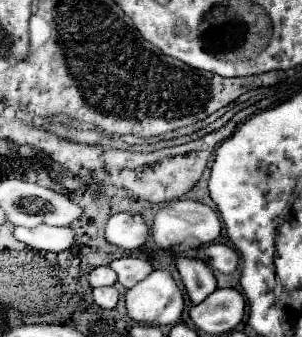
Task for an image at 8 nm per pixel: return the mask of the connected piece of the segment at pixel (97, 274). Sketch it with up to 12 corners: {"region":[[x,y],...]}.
{"region":[[95,267],[89,273],[91,287],[107,287],[117,281],[111,267]]}

